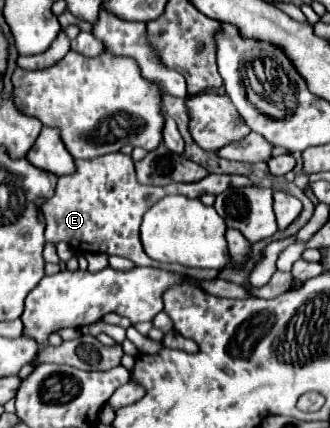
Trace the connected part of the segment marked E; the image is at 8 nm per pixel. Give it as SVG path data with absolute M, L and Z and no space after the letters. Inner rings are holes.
M114 152L92 160L74 160L76 170L58 178L56 194L42 204L42 214L46 218L46 240L48 242L68 242L80 252L106 252L132 260L136 266L158 266L168 272L182 276L192 276L198 280L218 278L216 270L184 268L176 264L160 264L146 256L140 242L140 224L144 212L154 206L160 198L168 194L184 194L188 198L200 198L204 194L218 196L228 188L254 186L248 176L240 174L208 174L200 182L192 184L168 184L168 186L144 186L136 180L134 162L130 156Z

